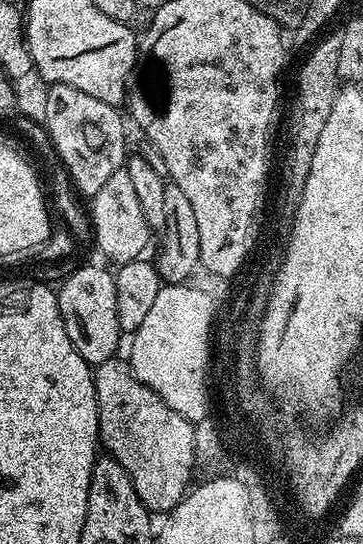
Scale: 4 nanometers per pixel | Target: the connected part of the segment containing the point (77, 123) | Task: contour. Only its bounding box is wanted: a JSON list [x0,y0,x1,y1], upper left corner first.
[43,83,127,198]

